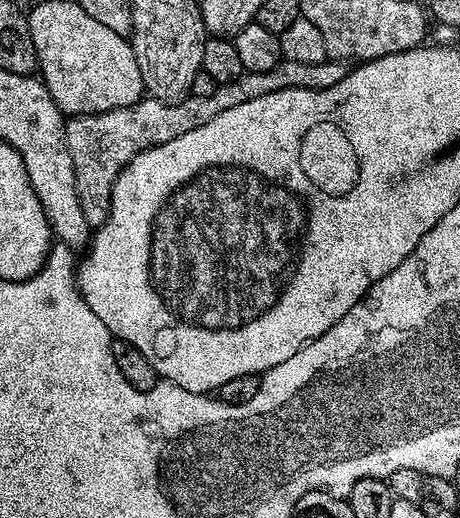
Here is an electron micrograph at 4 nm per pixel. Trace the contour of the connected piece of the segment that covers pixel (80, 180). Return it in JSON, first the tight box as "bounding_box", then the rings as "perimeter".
{"bounding_box":[65,58,351,230],"perimeter":[[[282,58],[271,70],[247,72],[226,84],[219,84],[215,94],[208,98],[195,98],[188,95],[176,104],[165,104],[162,100],[142,98],[137,104],[126,108],[112,108],[106,112],[86,112],[83,116],[74,116],[65,121],[65,145],[69,148],[71,162],[75,166],[75,182],[79,194],[79,206],[83,208],[83,218],[87,218],[90,229],[96,230],[109,217],[109,196],[113,193],[113,183],[117,175],[136,158],[143,150],[153,148],[157,144],[167,142],[171,138],[179,138],[179,134],[187,134],[187,130],[195,130],[195,126],[203,126],[203,122],[211,122],[215,114],[223,114],[223,110],[231,110],[231,106],[239,106],[239,102],[251,102],[251,98],[263,98],[263,94],[278,92],[284,88],[306,88],[307,90],[327,90],[327,86],[335,86],[335,82],[343,82],[343,78],[351,68],[346,61],[330,60],[312,64],[311,62],[291,62]]]}

